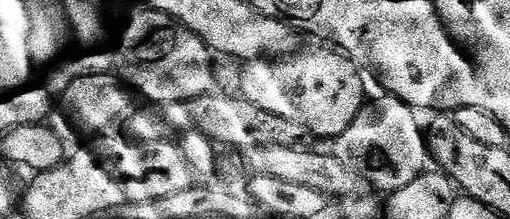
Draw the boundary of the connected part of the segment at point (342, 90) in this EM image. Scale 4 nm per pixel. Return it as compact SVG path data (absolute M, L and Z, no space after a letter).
M303 48L285 59L249 62L240 73L241 96L256 103L256 107L264 107L264 111L272 111L272 115L284 115L284 119L301 123L315 138L339 137L352 127L368 94L362 86L359 66L333 48L322 48L326 49Z

